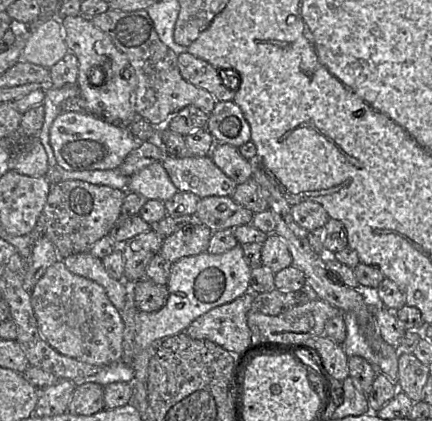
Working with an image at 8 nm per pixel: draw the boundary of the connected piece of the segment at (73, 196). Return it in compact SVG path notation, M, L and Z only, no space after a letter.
M78 180L51 184L47 201L36 223L40 238L50 240L61 258L88 253L99 239L109 234L121 216L126 193L127 191Z

